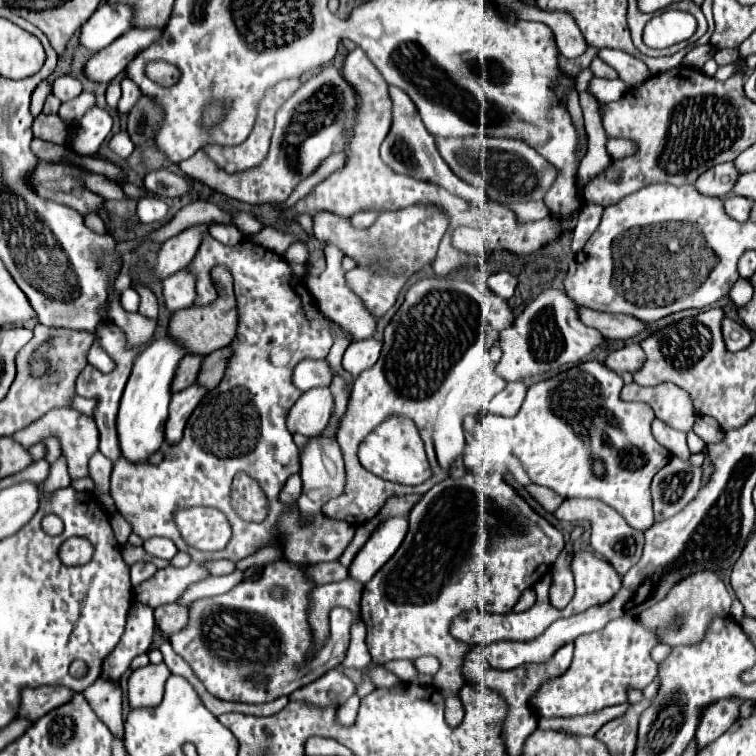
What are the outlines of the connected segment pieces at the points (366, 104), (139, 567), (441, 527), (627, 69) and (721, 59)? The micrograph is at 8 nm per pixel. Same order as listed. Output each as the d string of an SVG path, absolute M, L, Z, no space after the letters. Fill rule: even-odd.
M355 48L347 54L345 66L343 66L345 80L357 90L359 94L359 110L357 110L357 126L353 130L353 136L347 144L349 160L345 168L331 174L325 182L321 182L305 200L297 202L289 212L283 216L287 220L293 220L293 212L317 212L317 210L329 210L339 216L353 216L361 210L401 210L417 202L429 202L429 204L441 204L441 188L433 182L411 182L409 176L393 172L389 166L385 166L379 158L379 146L385 140L385 134L389 134L391 122L393 122L393 102L389 100L389 84L385 84L381 72L373 68L373 62L361 48Z
M137 562L137 564L131 566L131 584L137 586L137 584L149 580L155 572L157 572L157 568L153 564L149 564L149 562Z
M467 472L463 478L447 478L435 484L409 512L409 532L399 550L363 588L361 620L367 626L371 658L377 664L397 658L415 660L425 654L439 658L441 670L435 676L435 688L445 696L445 720L451 726L457 726L463 720L463 706L457 698L459 688L465 684L465 676L461 676L461 660L465 660L465 652L469 652L473 644L465 644L451 636L449 630L453 620L471 610L507 614L513 604L517 604L521 592L535 586L537 580L551 570L563 546L561 532L539 516L499 472L489 472L485 476ZM497 516L505 516L503 534L497 534Z
M601 48L597 54L603 62L607 62L611 68L617 70L619 78L629 86L639 86L643 84L651 74L649 68L635 56L629 56L627 52L621 50L611 50L611 48Z
M717 50L715 52L715 62L721 66L721 64L731 64L739 58L739 50Z

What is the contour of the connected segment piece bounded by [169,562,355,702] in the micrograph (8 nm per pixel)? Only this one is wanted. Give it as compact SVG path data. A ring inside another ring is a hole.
M293 562L267 564L259 580L245 580L227 594L195 600L189 612L189 626L169 636L169 642L217 698L233 702L271 702L289 696L345 660L349 630L355 620L347 608L333 608L329 614L329 642L313 660L305 662L309 650L299 648L299 644L305 644L305 648L311 644L307 624L309 588L313 588L313 582L301 574L301 566ZM275 588L283 590L281 598L273 596ZM251 672L265 672L269 676L267 684L251 686Z

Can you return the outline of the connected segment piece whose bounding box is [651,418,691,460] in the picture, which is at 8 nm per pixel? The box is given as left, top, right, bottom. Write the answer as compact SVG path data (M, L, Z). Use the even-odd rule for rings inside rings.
M653 420L651 424L653 428L653 436L657 442L661 442L673 456L681 458L681 460L689 460L691 452L687 448L687 440L685 440L685 432L677 432L673 428L669 428L669 424L665 424L663 420Z

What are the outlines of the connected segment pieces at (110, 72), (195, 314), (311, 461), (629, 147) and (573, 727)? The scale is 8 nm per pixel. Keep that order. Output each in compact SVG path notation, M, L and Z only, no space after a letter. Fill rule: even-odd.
M131 28L105 50L99 50L87 64L85 74L95 82L111 82L117 74L121 74L127 64L137 56L137 52L149 48L157 40L161 40L163 28Z
M215 268L213 278L215 278L217 292L219 292L217 300L207 304L207 306L189 306L189 308L177 310L171 318L171 324L169 324L169 334L175 336L177 340L181 340L189 348L189 352L195 352L195 354L201 352L201 356L207 356L209 352L215 352L219 348L229 346L233 342L233 336L237 332L237 324L239 324L237 302L235 302L235 294L233 294L227 270Z
M321 434L307 440L307 444L301 448L301 478L303 478L303 494L297 500L297 506L301 510L301 516L305 516L305 522L309 522L313 516L321 514L321 506L327 500L339 496L345 486L345 464L341 448L335 438L327 438Z
M607 140L607 152L611 158L629 156L633 150L635 150L635 146L629 140Z
M629 702L625 704L617 704L617 706L609 706L601 712L593 712L593 714L585 714L585 716L571 716L571 718L539 718L537 726L541 730L563 730L567 734L577 734L577 736L587 736L587 734L595 734L605 722L625 714L629 710Z

